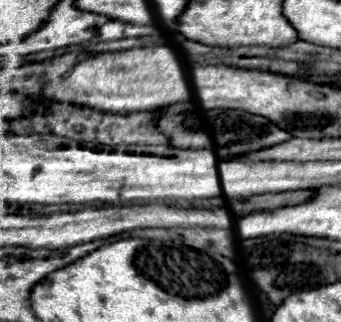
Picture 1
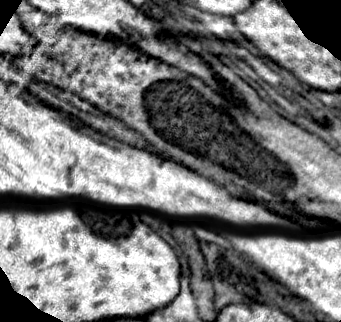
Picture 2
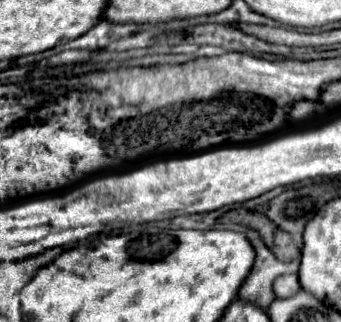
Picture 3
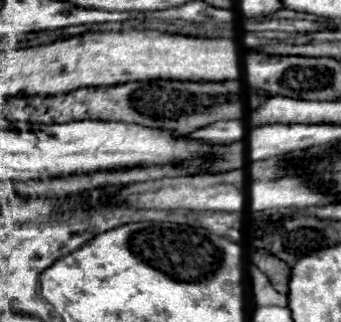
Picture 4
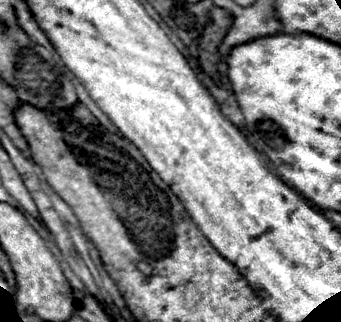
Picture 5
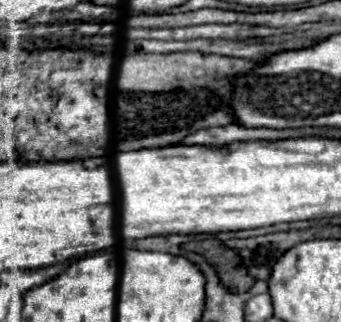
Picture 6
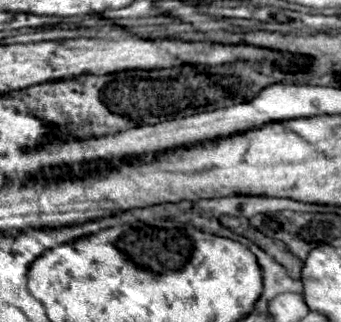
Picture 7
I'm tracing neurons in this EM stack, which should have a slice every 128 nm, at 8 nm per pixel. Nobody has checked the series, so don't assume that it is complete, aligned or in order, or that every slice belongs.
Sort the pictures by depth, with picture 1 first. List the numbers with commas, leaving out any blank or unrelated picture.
1, 4, 7, 2, 3, 5, 6

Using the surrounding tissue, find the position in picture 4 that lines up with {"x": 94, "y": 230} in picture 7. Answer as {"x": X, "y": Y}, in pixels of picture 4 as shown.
{"x": 108, "y": 231}

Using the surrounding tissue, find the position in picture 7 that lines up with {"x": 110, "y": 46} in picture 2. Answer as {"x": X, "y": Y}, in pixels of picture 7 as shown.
{"x": 43, "y": 83}

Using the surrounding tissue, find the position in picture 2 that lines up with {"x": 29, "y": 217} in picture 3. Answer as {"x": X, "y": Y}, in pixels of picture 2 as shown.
{"x": 15, "y": 151}

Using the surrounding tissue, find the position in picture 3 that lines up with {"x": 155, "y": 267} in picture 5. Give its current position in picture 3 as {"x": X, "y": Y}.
{"x": 87, "y": 130}

